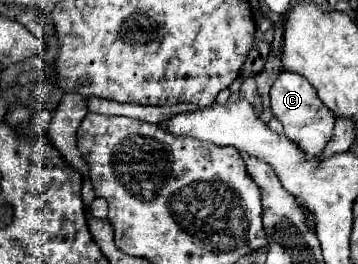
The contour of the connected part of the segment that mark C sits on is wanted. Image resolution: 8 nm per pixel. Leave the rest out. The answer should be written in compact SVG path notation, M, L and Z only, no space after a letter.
M282 71L270 89L270 105L274 117L284 125L286 137L290 141L296 141L296 145L300 145L300 149L304 149L308 157L320 157L326 143L332 137L336 117L328 107L322 105L322 101L316 95L316 89L302 75Z

